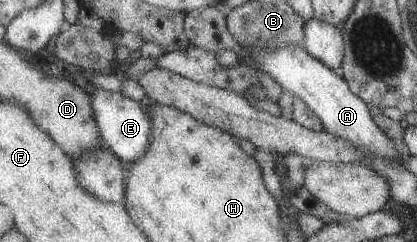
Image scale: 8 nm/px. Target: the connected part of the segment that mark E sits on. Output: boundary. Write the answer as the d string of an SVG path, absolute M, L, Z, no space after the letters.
M97 88L91 93L91 103L93 103L95 121L97 121L105 145L117 157L120 157L126 166L139 161L150 148L151 137L153 137L151 135L153 121L149 117L149 111L142 106L142 102L133 101L120 92Z

